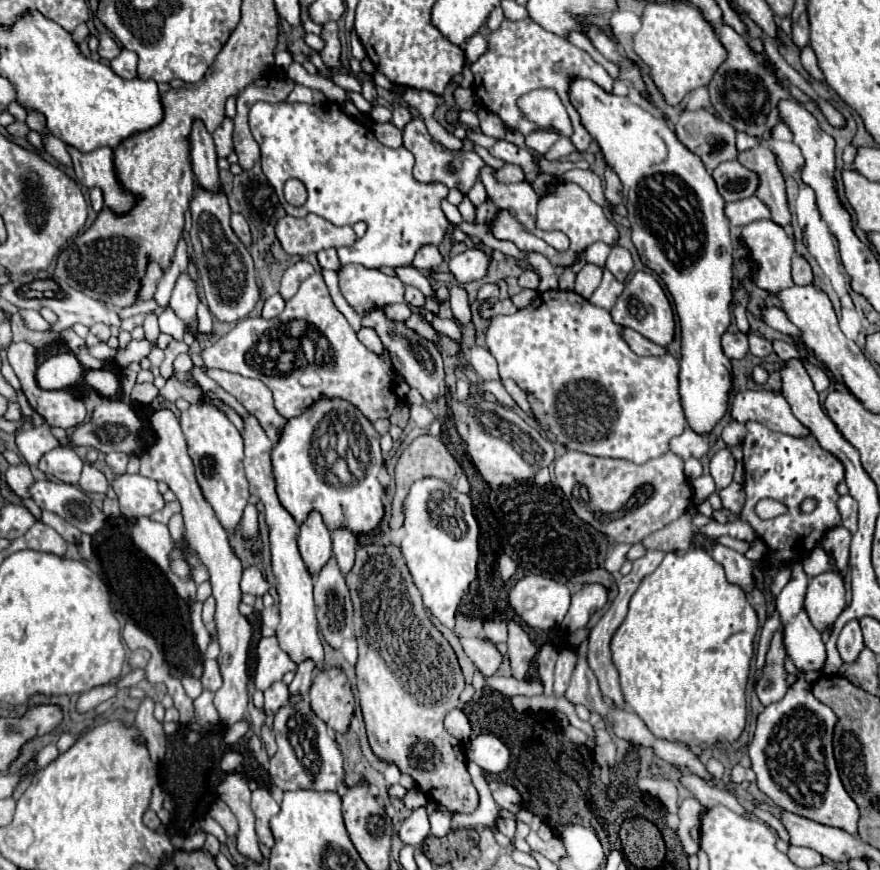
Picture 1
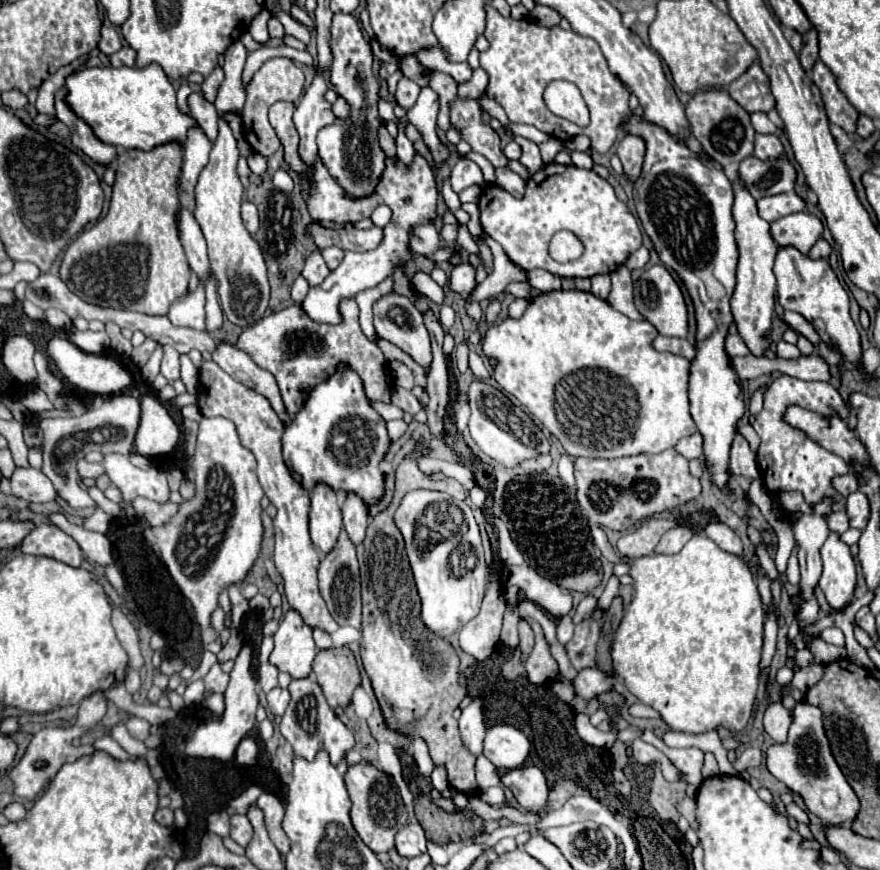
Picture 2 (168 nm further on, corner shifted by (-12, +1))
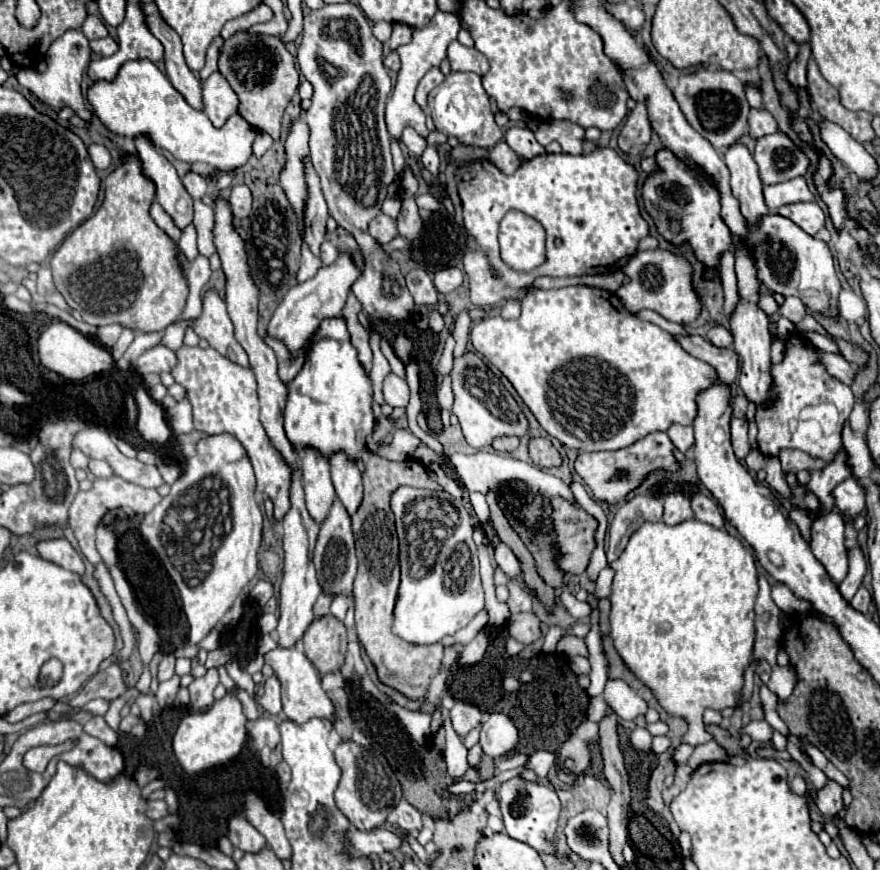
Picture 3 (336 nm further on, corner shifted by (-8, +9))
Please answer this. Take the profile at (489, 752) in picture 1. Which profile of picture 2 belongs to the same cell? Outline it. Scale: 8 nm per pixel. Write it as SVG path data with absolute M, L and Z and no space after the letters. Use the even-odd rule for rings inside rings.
M496 724L488 728L484 740L484 756L498 768L498 770L514 770L522 766L530 752L530 742L514 726Z

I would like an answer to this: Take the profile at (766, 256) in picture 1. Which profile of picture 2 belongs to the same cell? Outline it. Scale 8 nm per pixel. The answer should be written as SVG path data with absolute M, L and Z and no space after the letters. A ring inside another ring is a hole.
M796 212L772 222L772 236L778 244L794 244L800 252L810 252L814 242L822 236L822 222L810 212Z

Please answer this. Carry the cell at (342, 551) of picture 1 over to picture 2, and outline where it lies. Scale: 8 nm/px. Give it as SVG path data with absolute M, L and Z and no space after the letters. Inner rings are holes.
M346 492L344 504L342 504L342 516L344 516L344 528L350 536L350 540L354 544L360 544L362 536L366 536L366 528L368 528L368 520L370 520L368 506L354 492Z

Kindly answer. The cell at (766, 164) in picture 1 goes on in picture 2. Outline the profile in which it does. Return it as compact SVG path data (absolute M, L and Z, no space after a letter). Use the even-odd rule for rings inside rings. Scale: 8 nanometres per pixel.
M756 134L756 148L754 148L754 156L760 160L770 160L770 158L778 158L784 154L782 142L778 140L778 136L774 134Z

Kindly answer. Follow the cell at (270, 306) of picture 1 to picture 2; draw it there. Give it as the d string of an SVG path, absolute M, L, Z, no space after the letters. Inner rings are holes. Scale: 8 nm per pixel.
M298 276L298 278L294 280L294 286L292 286L292 300L294 300L294 302L302 300L302 296L306 296L308 290L310 290L308 280L306 280L304 276Z

